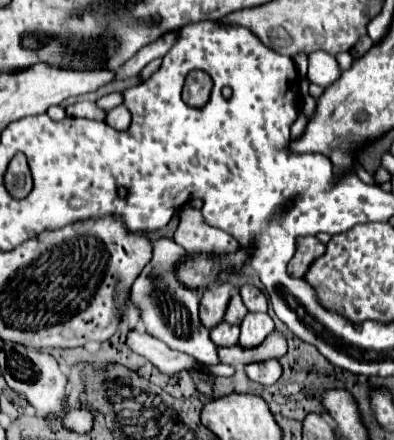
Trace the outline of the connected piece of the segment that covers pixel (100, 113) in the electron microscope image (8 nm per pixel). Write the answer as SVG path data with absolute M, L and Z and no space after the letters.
M82 101L82 103L70 105L66 109L66 113L70 117L84 117L84 119L96 119L96 121L104 121L106 119L106 111L100 109L94 101Z

